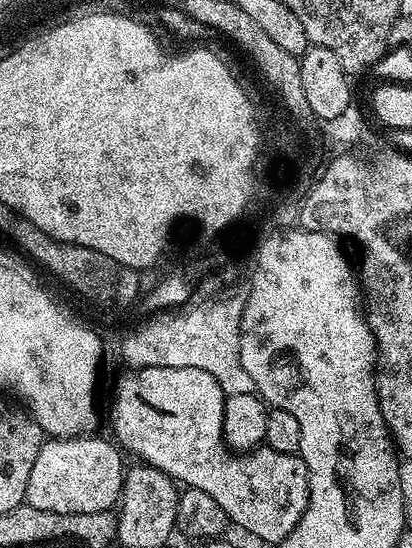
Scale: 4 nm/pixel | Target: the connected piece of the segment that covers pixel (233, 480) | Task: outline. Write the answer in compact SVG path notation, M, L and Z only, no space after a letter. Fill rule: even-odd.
M146 366L140 370L127 373L131 374L123 374L120 376L119 383L115 386L115 399L111 402L111 426L115 429L115 435L113 435L114 441L118 443L124 451L132 450L133 453L140 454L140 456L143 457L140 459L142 459L146 465L155 466L159 470L164 470L171 478L175 479L176 483L182 484L184 487L201 489L216 507L219 507L220 504L233 504L231 500L237 500L237 498L247 498L247 496L251 494L251 490L263 490L263 480L273 480L269 472L283 472L283 468L291 468L291 464L301 465L302 459L299 458L298 455L270 450L266 444L246 452L232 452L229 449L227 441L223 438L223 403L225 401L225 395L221 384L217 384L217 380L213 380L213 376L209 376L209 372L201 372L201 368Z

